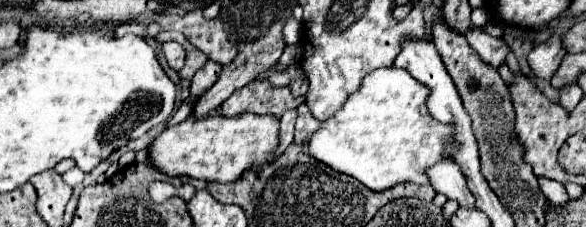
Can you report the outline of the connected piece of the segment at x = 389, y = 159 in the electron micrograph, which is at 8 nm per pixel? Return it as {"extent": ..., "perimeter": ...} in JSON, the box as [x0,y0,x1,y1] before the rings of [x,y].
{"extent":[304,67,452,191],"perimeter":[[[390,67],[390,69],[376,69],[362,79],[362,85],[346,99],[342,109],[338,109],[330,119],[322,121],[322,125],[312,133],[310,141],[304,145],[304,151],[314,159],[326,163],[328,167],[346,173],[368,189],[384,191],[398,183],[428,183],[426,167],[438,163],[438,159],[448,157],[444,151],[444,141],[452,135],[452,125],[438,123],[430,117],[426,109],[426,87],[418,83],[408,71]]]}

